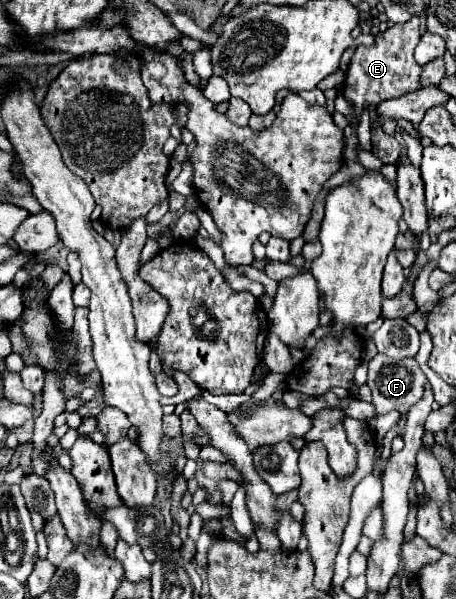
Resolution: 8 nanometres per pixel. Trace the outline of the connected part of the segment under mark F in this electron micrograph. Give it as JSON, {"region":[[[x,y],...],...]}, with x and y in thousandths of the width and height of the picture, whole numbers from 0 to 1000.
{"region":[[[822,593],[809,603],[809,629],[805,643],[818,656],[818,676],[831,693],[844,693],[853,686],[875,686],[893,689],[919,666],[923,666],[923,649],[936,639],[936,629],[928,626],[923,613],[914,609],[910,599],[888,599],[888,603],[853,603],[844,593]]]}

